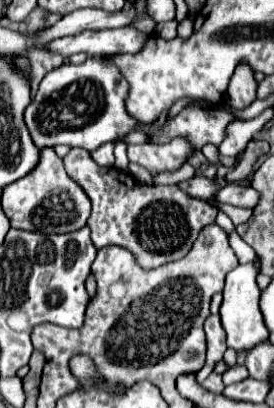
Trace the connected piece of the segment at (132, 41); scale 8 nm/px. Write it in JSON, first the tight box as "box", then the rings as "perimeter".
{"box":[46,26,146,58],"perimeter":[[[124,26],[116,30],[92,30],[92,32],[80,32],[74,36],[64,36],[52,40],[46,48],[48,52],[60,54],[64,58],[70,58],[72,54],[86,52],[88,56],[108,56],[108,54],[122,54],[122,52],[138,52],[146,40],[144,32],[138,32],[136,28]]]}

